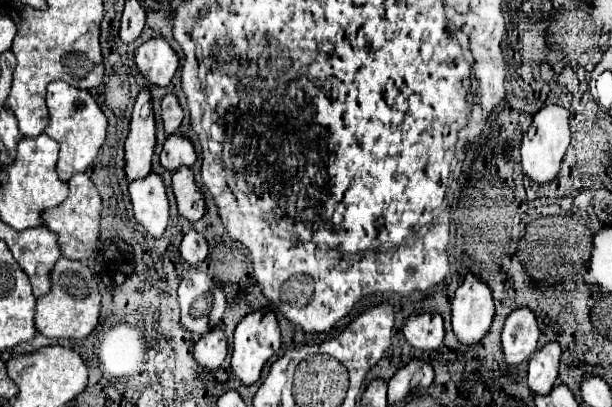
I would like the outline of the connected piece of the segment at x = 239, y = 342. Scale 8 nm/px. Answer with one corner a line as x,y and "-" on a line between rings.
256,310
250,312
240,320
240,324
234,330
234,352
232,352
232,372
236,378
240,378
246,386
254,384
260,378
262,366
280,350
280,328
278,318
272,310

